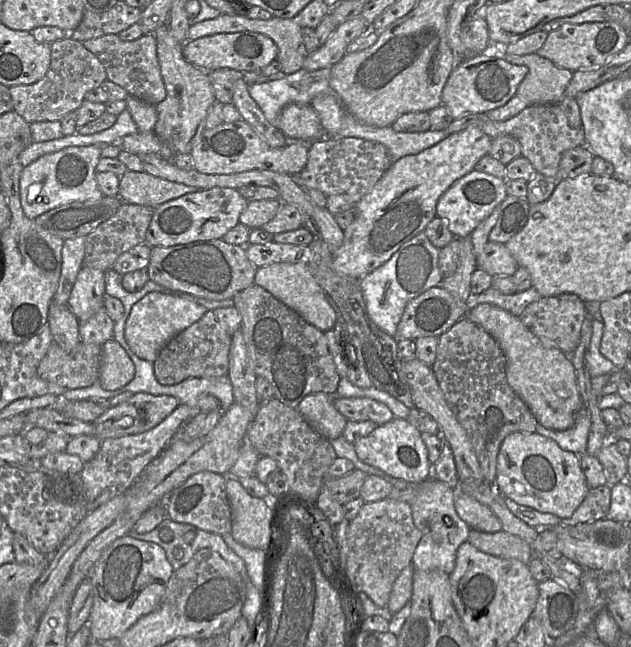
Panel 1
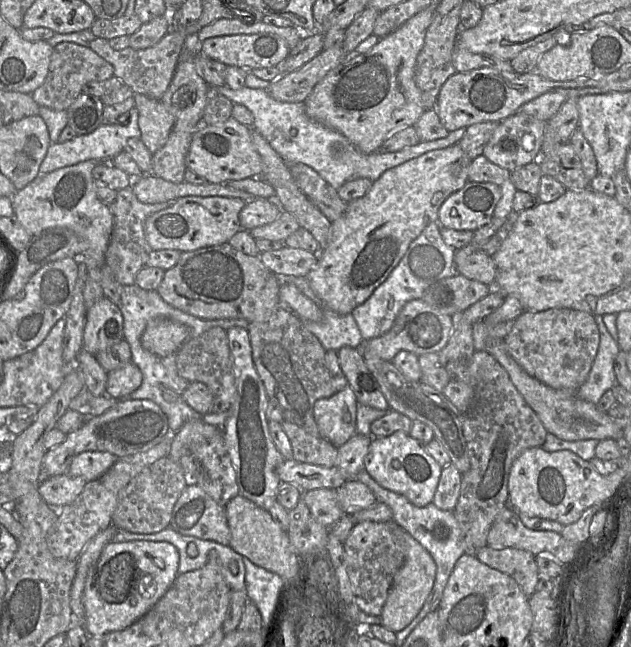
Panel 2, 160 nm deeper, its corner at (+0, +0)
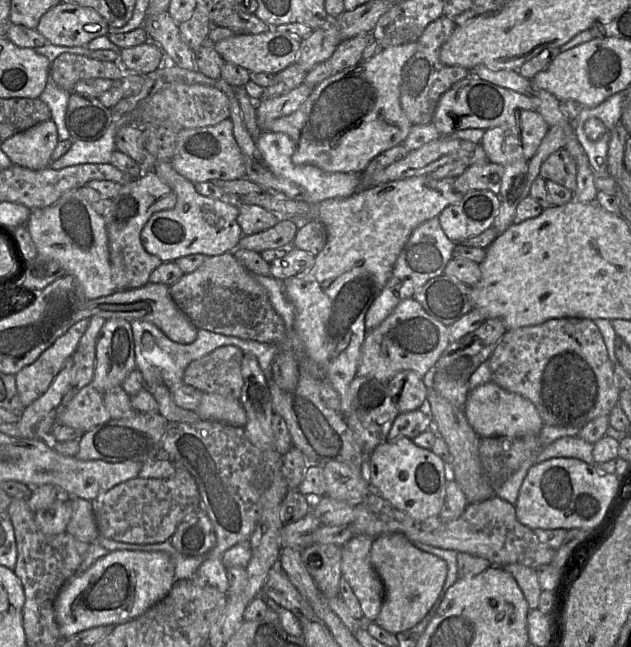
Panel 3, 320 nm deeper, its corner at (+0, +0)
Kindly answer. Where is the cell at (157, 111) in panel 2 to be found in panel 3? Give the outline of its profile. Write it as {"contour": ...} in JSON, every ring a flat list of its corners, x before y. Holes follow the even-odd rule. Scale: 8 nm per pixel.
{"contour":[[170,161,157,162,154,171,171,187,177,201,174,208,153,213,143,227,141,242,148,253,159,257,163,262,174,262,191,254,218,256,237,248,243,236,237,223,237,203,199,194,195,184,180,175]]}

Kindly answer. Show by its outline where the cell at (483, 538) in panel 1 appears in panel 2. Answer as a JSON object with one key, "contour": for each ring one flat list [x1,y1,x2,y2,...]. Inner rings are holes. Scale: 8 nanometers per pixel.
{"contour":[[486,545,478,549,475,556,487,566,512,577,528,597,537,591,539,570,532,553,517,548,495,550]]}

